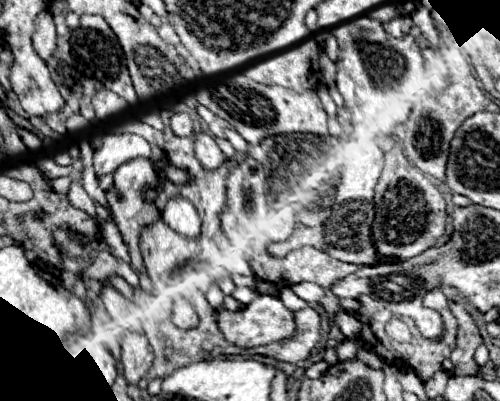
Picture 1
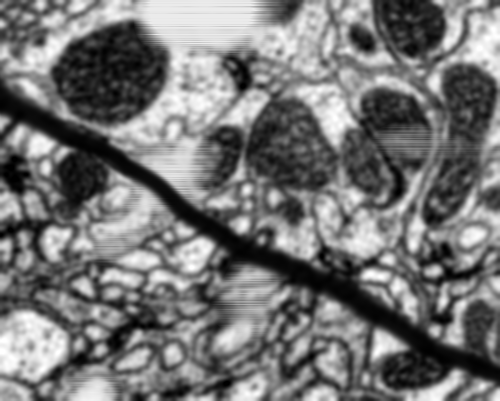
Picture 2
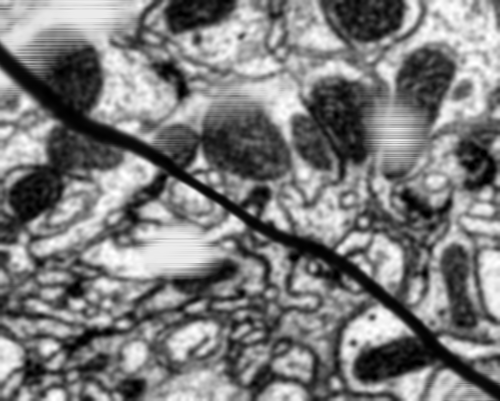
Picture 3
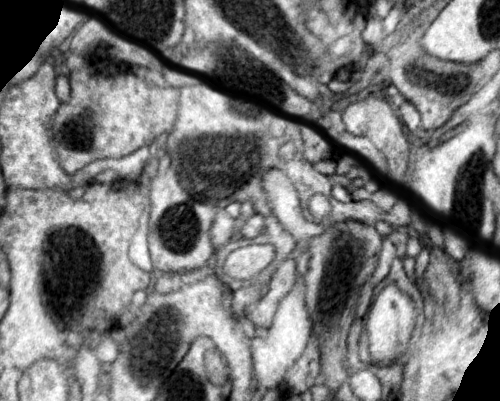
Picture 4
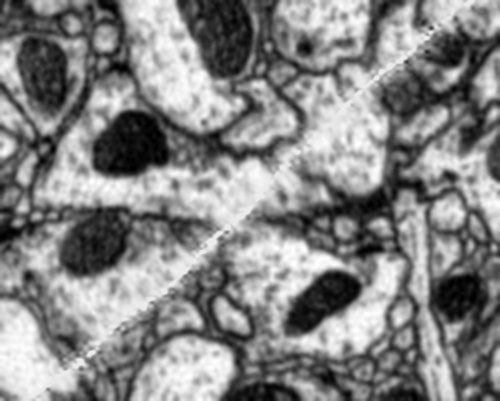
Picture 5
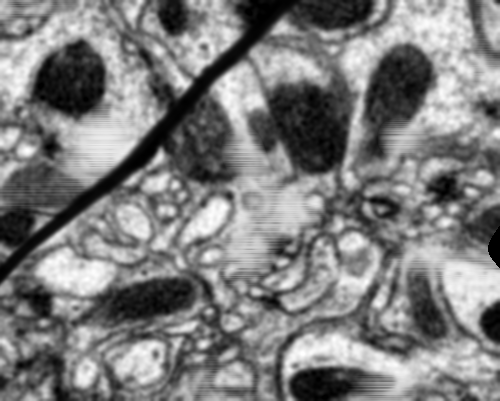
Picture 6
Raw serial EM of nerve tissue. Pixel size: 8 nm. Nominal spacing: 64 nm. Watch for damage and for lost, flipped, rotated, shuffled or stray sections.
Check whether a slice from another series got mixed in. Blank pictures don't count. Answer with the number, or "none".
5

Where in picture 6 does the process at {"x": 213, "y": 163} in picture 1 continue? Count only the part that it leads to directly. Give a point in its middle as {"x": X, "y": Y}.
{"x": 163, "y": 211}

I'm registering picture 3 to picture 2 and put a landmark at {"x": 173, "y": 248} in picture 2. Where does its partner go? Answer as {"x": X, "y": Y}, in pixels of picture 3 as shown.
{"x": 125, "y": 256}

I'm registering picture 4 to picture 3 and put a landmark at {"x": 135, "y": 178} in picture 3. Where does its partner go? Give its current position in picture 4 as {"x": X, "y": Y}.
{"x": 206, "y": 303}

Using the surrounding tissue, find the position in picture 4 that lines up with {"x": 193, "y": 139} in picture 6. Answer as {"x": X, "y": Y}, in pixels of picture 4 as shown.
{"x": 212, "y": 172}

